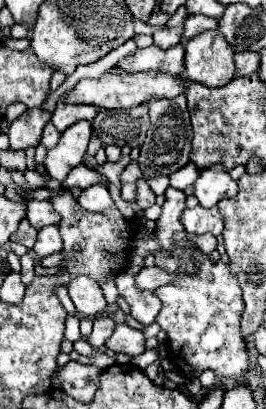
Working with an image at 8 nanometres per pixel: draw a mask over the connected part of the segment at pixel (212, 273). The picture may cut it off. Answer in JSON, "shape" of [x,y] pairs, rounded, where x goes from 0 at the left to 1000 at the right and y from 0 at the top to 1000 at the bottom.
{"shape":[[[635,457],[620,467],[620,482],[628,491],[590,540],[583,575],[598,594],[643,614],[643,628],[583,623],[583,633],[590,633],[590,648],[628,658],[635,667],[688,658],[688,667],[658,682],[658,692],[635,692],[583,711],[583,721],[613,741],[583,785],[635,819],[628,829],[635,878],[711,927],[741,922],[771,902],[793,902],[823,927],[906,927],[936,897],[936,868],[898,809],[906,765],[914,765],[914,726],[906,726],[906,707],[891,702],[891,677],[868,672],[861,653],[838,638],[793,643],[778,623],[756,619],[748,609],[650,604],[643,579],[688,565],[688,550],[673,535],[695,511],[695,472]]]}

